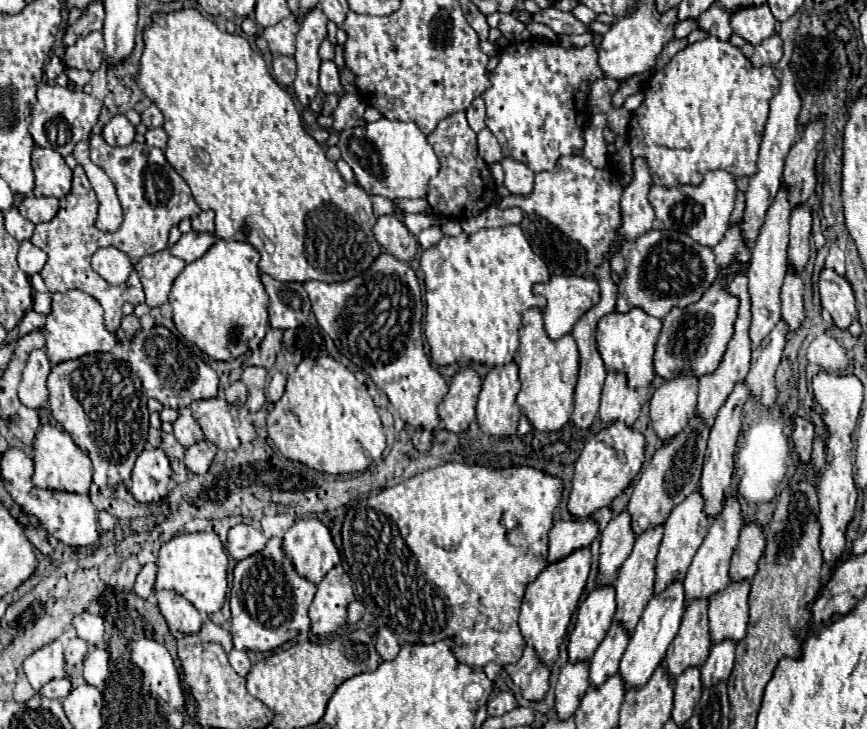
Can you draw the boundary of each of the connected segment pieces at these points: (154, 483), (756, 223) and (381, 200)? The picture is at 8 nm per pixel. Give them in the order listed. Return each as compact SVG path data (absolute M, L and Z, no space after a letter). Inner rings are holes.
M146 449L138 455L132 469L130 493L140 503L158 503L170 491L172 467L162 449Z
M788 67L782 73L782 85L780 85L780 93L772 99L770 103L770 119L766 123L766 131L762 137L762 145L760 145L760 157L758 157L758 171L756 175L750 177L750 185L744 191L746 195L746 207L744 207L744 215L740 221L740 231L742 231L742 239L746 243L748 249L754 249L756 245L756 237L760 227L764 225L766 219L766 211L772 205L780 183L782 183L782 171L784 171L784 159L790 151L790 147L796 143L798 139L798 113L800 113L800 95L796 91L794 85L794 69Z
M370 195L370 199L372 199L372 205L374 205L374 215L376 215L376 217L380 217L380 215L390 215L390 213L396 211L394 205L392 205L386 197Z

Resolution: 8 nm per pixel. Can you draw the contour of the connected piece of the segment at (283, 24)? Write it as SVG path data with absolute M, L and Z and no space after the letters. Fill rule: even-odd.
M288 15L276 25L264 27L260 35L268 41L272 57L280 57L280 55L294 57L294 41L296 41L298 29L300 29L300 19L296 15Z

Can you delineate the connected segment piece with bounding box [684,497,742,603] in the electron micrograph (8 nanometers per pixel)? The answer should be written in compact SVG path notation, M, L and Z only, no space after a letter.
M726 497L724 501L724 509L720 513L718 519L714 519L710 523L708 535L702 543L702 547L698 549L698 553L694 555L694 561L686 573L684 579L684 597L686 603L692 603L696 599L712 599L716 593L720 593L728 583L730 583L730 573L728 573L728 565L730 565L730 557L736 549L738 543L738 533L742 529L742 515L740 515L740 503L736 497Z

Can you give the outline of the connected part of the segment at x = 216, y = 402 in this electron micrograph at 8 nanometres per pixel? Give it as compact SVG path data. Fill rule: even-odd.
M222 395L212 399L194 401L192 413L200 421L206 441L214 443L222 451L232 451L240 447L240 439L236 435L238 429L238 409L230 405Z

